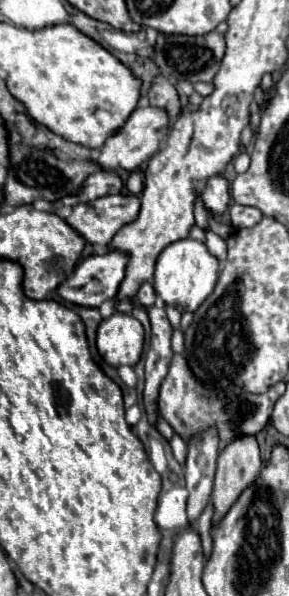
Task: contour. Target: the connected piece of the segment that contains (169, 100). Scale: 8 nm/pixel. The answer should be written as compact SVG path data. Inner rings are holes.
M157 77L151 85L148 92L150 105L167 109L171 121L177 119L177 115L181 113L181 105L179 105L179 97L175 91L175 85L167 79L167 77Z

